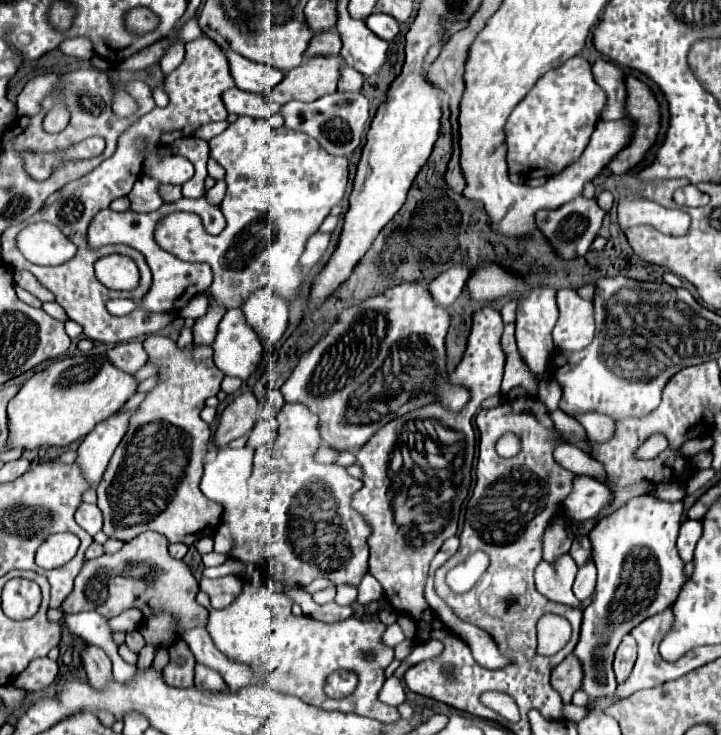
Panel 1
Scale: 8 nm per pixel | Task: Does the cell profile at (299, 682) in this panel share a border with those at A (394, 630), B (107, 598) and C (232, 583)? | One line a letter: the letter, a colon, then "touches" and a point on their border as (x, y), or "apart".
A: touches (384, 641)
B: touches (202, 606)
C: touches (225, 606)

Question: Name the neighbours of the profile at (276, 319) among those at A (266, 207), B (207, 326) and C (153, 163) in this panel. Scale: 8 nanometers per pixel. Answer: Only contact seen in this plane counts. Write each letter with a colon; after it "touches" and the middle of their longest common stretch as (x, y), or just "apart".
A: touches (274, 294)
B: apart
C: apart

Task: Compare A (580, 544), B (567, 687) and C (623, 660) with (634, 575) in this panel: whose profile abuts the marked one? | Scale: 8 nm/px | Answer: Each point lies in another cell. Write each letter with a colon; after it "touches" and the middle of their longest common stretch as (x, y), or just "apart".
A: touches (590, 546)
B: touches (580, 666)
C: touches (614, 655)

